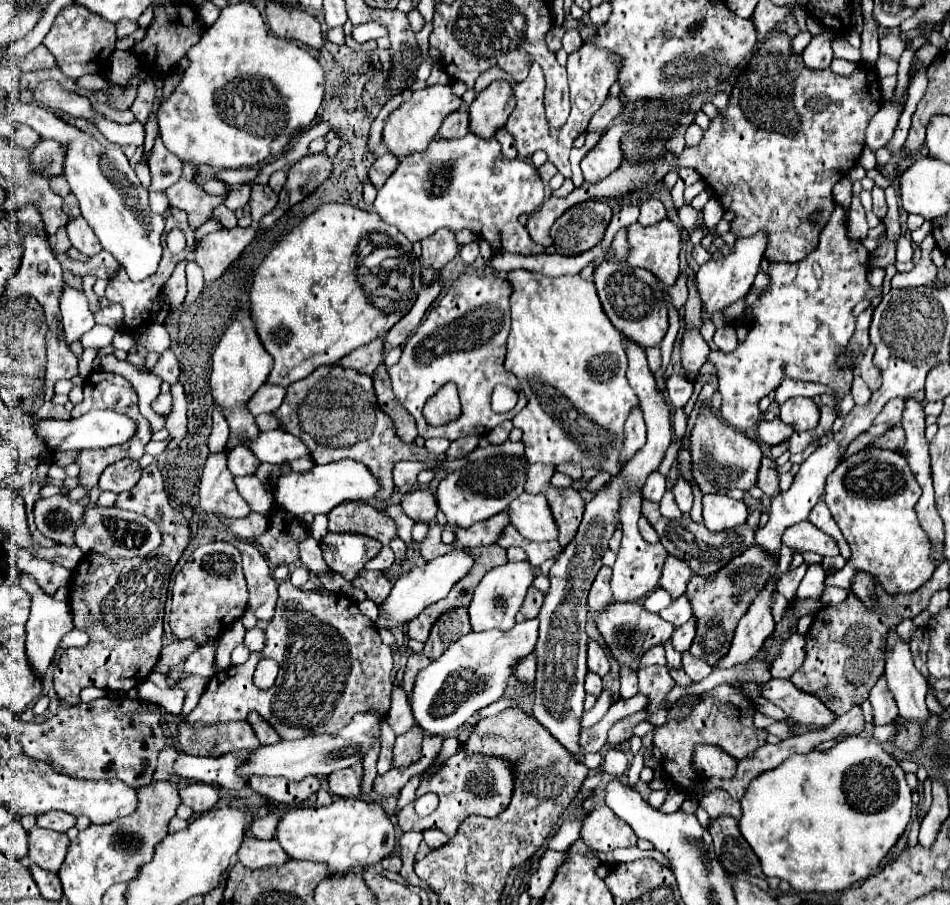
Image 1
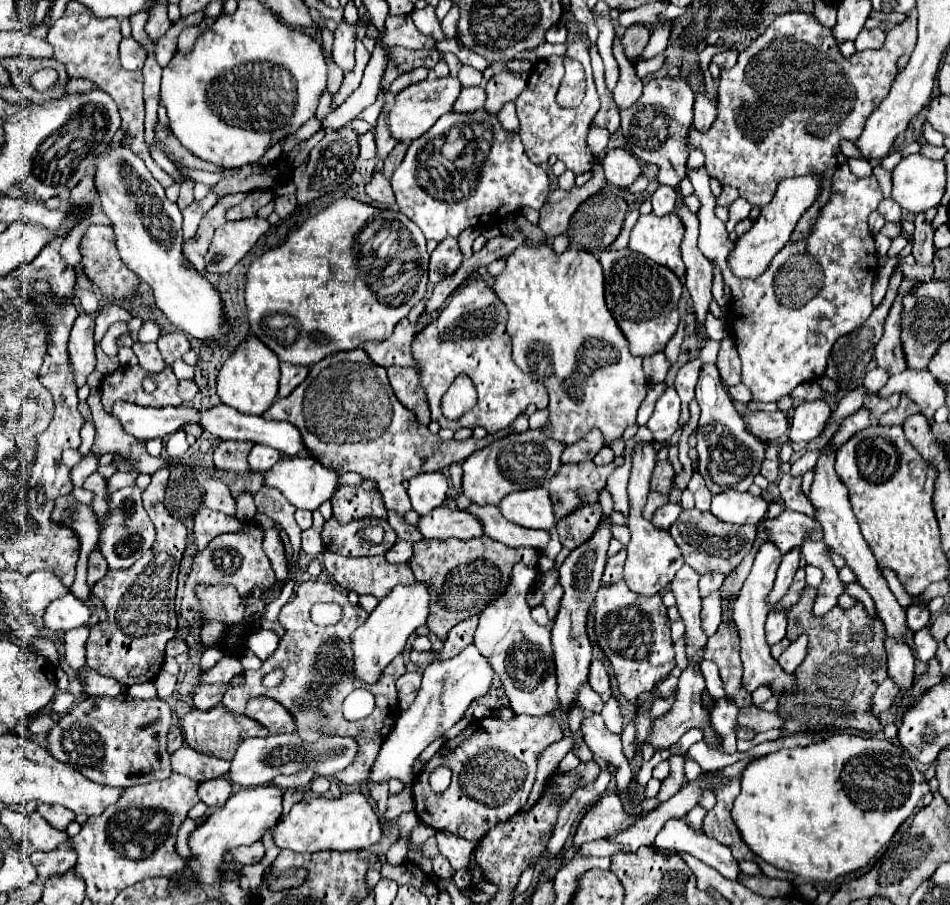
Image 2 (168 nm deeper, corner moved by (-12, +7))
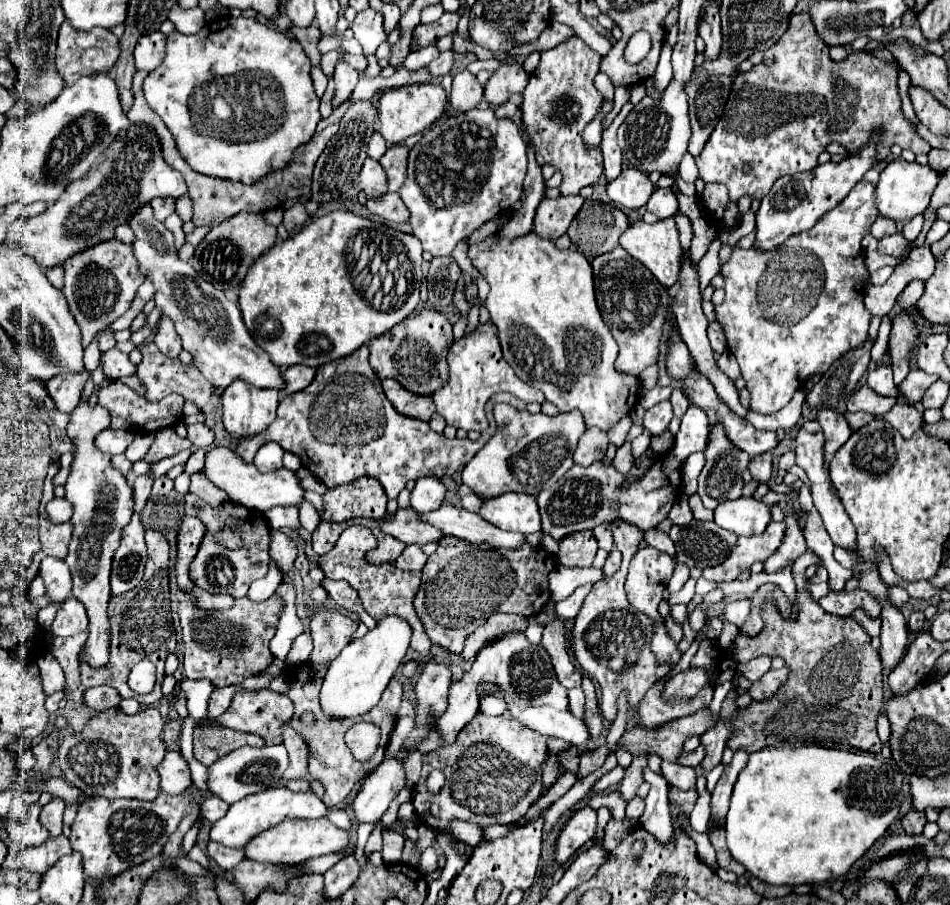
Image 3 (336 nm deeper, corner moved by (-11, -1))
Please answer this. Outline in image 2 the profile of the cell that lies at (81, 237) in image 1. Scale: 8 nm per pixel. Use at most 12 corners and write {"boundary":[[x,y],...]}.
{"boundary":[[91,224],[81,242],[85,276],[111,302],[137,294],[111,226]]}

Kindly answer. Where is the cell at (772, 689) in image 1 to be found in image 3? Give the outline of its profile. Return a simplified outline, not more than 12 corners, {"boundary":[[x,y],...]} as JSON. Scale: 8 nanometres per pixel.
{"boundary":[[750,600],[726,604],[728,622],[742,628],[750,616]]}

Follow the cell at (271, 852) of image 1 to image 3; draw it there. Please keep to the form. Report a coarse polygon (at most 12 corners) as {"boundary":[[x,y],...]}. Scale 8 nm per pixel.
{"boundary":[[208,842],[208,854],[222,870],[246,860],[244,850]]}

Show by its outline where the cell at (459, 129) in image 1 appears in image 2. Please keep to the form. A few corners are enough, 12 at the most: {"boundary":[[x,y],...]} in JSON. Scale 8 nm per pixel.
{"boundary":[[463,86],[453,110],[475,112],[487,94],[481,86]]}

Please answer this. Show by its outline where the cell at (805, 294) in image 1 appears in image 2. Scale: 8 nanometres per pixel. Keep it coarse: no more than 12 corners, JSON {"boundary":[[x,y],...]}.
{"boundary":[[839,164],[829,202],[751,280],[705,168],[699,250],[731,288],[753,400],[821,378],[873,310],[875,176]]}

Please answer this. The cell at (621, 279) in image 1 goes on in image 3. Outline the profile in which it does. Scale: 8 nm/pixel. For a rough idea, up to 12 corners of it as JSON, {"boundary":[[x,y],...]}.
{"boundary":[[624,248],[592,260],[616,370],[658,362],[670,296]]}

